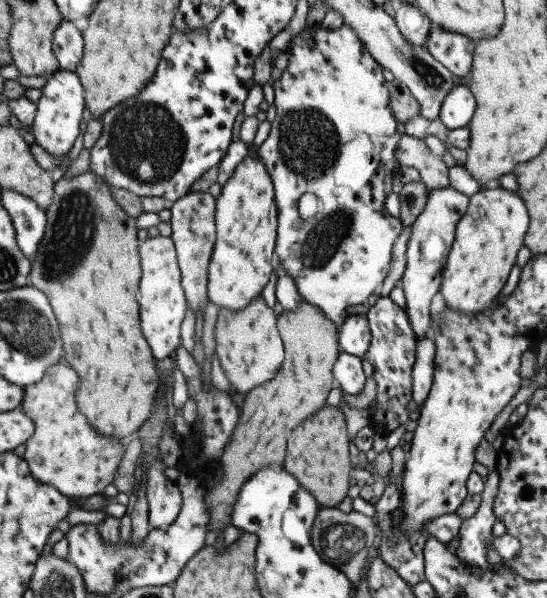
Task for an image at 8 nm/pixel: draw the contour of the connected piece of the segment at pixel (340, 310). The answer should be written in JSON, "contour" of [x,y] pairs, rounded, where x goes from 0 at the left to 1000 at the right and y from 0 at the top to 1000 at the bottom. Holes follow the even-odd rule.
{"contour":[[[585,38],[565,42],[554,50],[547,60],[541,60],[528,79],[528,102],[514,129],[503,134],[497,142],[503,151],[503,179],[505,194],[495,204],[492,226],[475,244],[470,244],[470,256],[492,293],[497,296],[501,309],[503,333],[506,341],[508,381],[505,393],[503,428],[505,440],[512,440],[525,460],[539,468],[550,498],[561,502],[561,507],[583,513],[590,520],[590,527],[609,537],[616,547],[631,538],[631,532],[638,530],[642,513],[653,510],[669,512],[680,503],[678,492],[700,473],[700,468],[711,457],[717,438],[717,416],[722,401],[735,388],[739,376],[724,363],[718,363],[704,346],[707,328],[717,321],[715,303],[718,296],[728,294],[733,279],[722,254],[728,249],[731,234],[729,216],[722,204],[720,189],[715,186],[715,162],[711,161],[709,137],[704,135],[700,114],[678,95],[675,84],[664,75],[654,59],[636,43],[627,42],[622,47],[601,48],[590,47]],[[556,323],[572,323],[581,329],[585,344],[580,360],[572,366],[556,368],[545,351],[547,331]]]}

